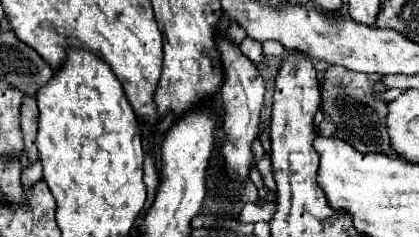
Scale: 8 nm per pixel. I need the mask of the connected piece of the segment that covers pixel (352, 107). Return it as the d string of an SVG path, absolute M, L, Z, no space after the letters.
M329 67L325 73L325 83L321 87L321 97L323 97L323 107L331 115L335 127L343 141L353 145L361 153L391 153L389 149L389 135L385 127L385 117L387 117L387 105L381 99L375 99L373 95L377 91L387 91L387 87L381 83L381 75L367 75L367 73L357 73L349 71L345 67Z

